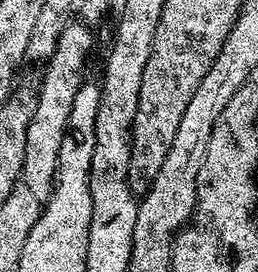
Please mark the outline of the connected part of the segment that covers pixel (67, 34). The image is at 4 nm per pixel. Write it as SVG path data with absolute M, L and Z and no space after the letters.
M74 20L58 34L58 42L54 46L54 54L47 57L44 68L44 81L39 81L38 106L34 110L34 118L30 118L30 126L26 130L26 158L22 162L20 175L26 190L34 194L41 202L48 199L52 192L52 181L56 179L58 166L58 150L62 146L64 132L68 129L70 106L74 102L74 94L78 94L81 84L85 83L84 67L88 64L88 47L92 44L93 29L83 20Z

